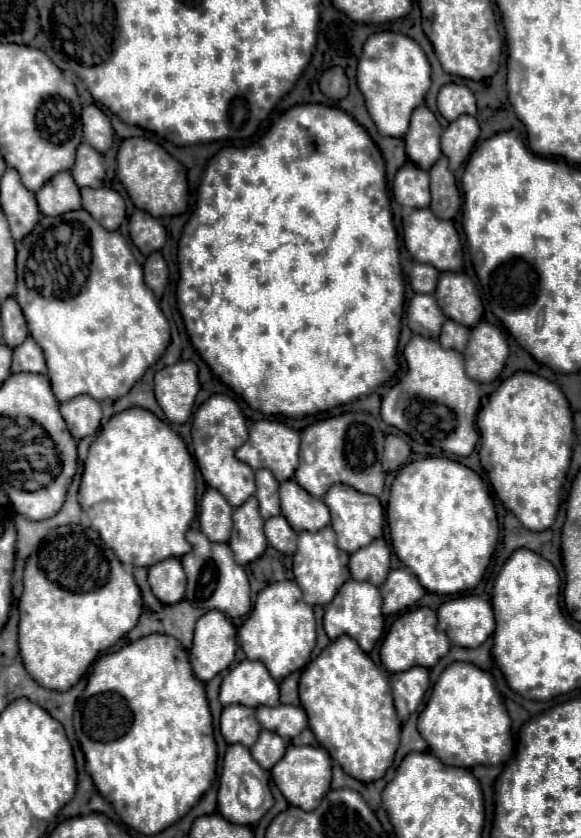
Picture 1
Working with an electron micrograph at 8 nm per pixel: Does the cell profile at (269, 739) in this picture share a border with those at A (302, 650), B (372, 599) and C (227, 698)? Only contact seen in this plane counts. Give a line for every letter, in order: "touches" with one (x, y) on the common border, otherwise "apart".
A: apart
B: apart
C: apart

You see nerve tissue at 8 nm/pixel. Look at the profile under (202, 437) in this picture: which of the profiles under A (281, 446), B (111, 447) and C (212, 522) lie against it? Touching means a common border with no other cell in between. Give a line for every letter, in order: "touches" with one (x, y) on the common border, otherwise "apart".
A: touches (240, 446)
B: touches (193, 457)
C: touches (222, 496)

